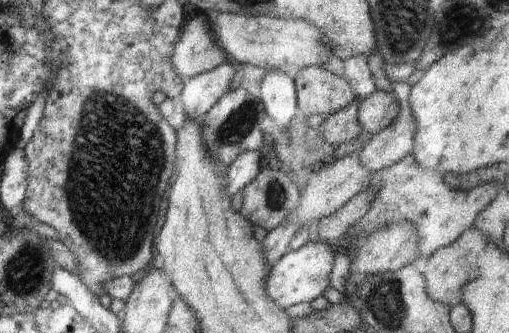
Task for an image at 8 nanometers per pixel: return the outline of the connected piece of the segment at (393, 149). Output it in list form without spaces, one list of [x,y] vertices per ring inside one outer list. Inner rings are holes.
[[[394,82],[392,88],[400,103],[399,115],[386,130],[370,138],[369,146],[357,153],[361,165],[368,172],[388,168],[410,155],[414,149],[416,119],[412,115],[408,99],[411,86],[406,82]]]

